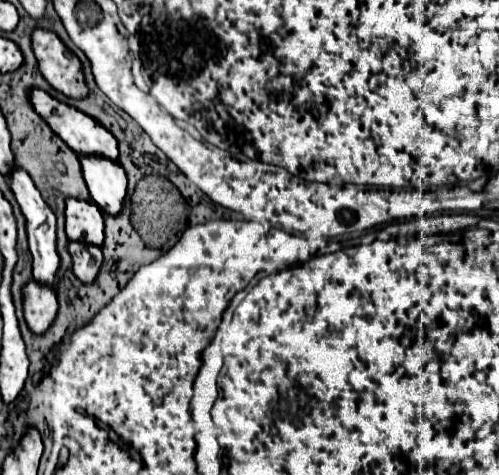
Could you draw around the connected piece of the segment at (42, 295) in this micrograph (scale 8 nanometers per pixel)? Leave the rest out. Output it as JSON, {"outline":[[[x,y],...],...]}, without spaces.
{"outline":[[[35,281],[27,283],[23,293],[25,293],[23,301],[25,321],[35,335],[43,335],[55,323],[59,311],[57,295],[49,287],[43,287]]]}

